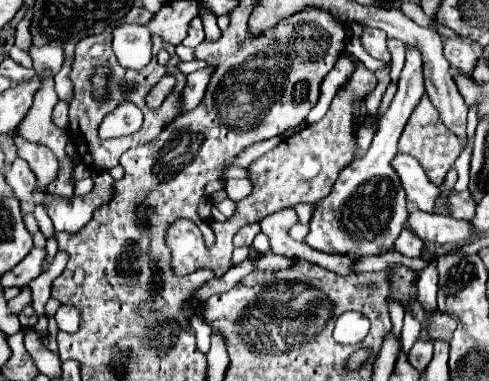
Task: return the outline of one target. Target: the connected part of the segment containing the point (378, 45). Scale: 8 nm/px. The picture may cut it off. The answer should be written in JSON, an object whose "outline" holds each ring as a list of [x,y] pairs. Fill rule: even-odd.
{"outline":[[[364,27],[362,43],[364,43],[366,47],[372,45],[374,57],[382,57],[382,61],[390,61],[390,53],[388,53],[388,49],[386,49],[386,33],[382,33],[380,29]]]}

